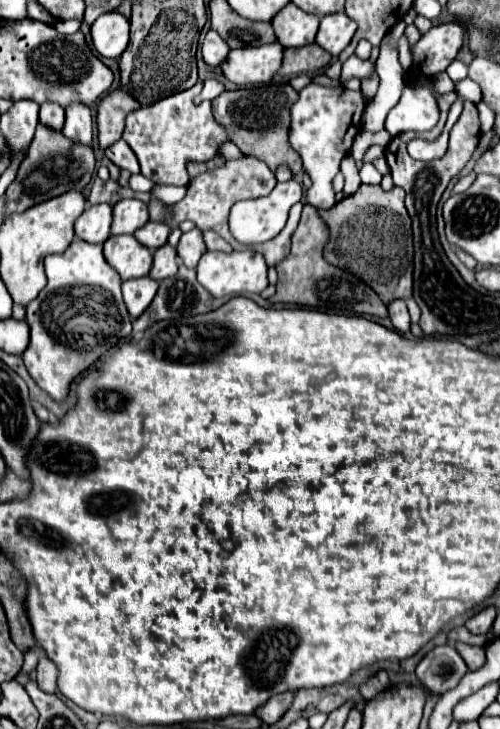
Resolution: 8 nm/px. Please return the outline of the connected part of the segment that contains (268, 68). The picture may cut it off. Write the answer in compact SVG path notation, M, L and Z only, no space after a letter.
M280 43L232 49L222 61L222 73L236 85L268 83L282 65L284 47Z

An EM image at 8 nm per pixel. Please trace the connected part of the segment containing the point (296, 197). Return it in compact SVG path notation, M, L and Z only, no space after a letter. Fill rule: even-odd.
M290 179L286 183L278 183L272 193L266 197L266 199L250 199L250 201L238 201L234 207L232 207L232 213L230 213L230 231L232 235L240 241L240 243L246 243L246 245L252 245L252 243L264 243L272 237L276 237L280 233L280 229L286 225L286 219L288 219L288 211L294 203L298 203L302 197L302 187L298 181Z

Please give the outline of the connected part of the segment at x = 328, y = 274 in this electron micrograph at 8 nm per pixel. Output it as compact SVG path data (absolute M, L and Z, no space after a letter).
M304 205L298 229L292 235L292 251L284 261L276 265L278 271L276 293L268 301L308 305L326 313L356 313L356 315L386 317L388 315L386 305L364 281L350 275L348 271L330 265L324 259L324 247L328 243L328 237L330 237L330 229L320 219L318 211L310 209L310 205Z

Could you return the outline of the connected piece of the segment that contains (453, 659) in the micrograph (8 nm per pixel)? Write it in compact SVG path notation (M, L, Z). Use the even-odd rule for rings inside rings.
M450 645L434 647L416 667L418 681L436 695L444 695L446 691L454 689L466 673L468 665Z

